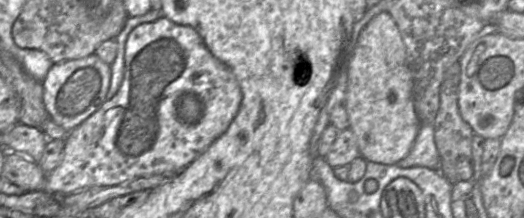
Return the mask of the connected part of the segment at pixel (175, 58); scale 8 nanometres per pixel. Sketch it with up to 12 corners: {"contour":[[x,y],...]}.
{"contour":[[135,27],[45,190],[185,169],[242,101],[195,29]]}

